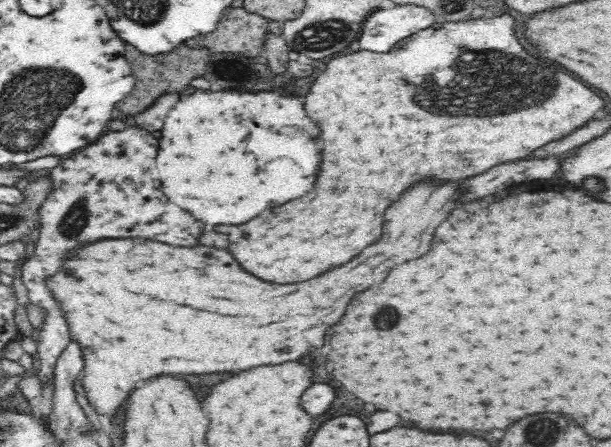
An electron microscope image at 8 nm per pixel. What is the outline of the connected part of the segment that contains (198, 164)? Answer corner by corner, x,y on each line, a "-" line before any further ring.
197,92
179,100
159,136
157,174
160,188
169,202
187,210
205,226
243,224
261,210
303,196
311,190
317,176
319,148
315,130
307,122
301,102
293,96
267,92
265,96
249,96
247,92

